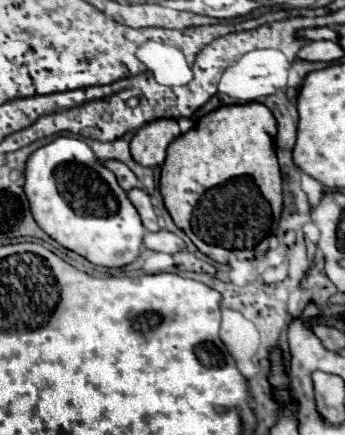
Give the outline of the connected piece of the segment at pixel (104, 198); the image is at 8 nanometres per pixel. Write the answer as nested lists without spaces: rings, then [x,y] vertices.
[[[60,136],[50,144],[38,148],[26,164],[24,190],[36,224],[64,248],[74,250],[76,254],[84,256],[96,266],[106,266],[106,268],[122,268],[138,258],[146,228],[142,226],[136,208],[128,200],[126,190],[120,188],[116,176],[94,156],[92,148],[84,140]]]

